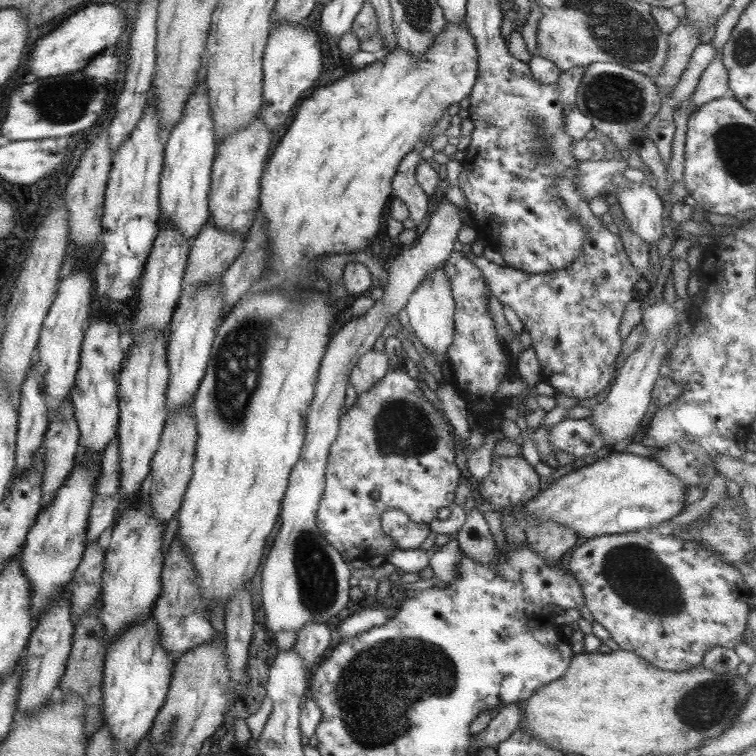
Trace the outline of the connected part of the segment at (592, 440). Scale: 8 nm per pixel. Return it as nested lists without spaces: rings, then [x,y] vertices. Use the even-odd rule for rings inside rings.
[[[565,418],[549,429],[549,450],[571,454],[575,459],[595,454],[604,445],[603,436],[583,419]]]

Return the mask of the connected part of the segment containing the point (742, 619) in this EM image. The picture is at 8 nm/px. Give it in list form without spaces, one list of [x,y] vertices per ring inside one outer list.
[[[659,529],[597,535],[576,544],[564,565],[581,587],[584,606],[595,622],[609,632],[609,638],[621,650],[637,654],[655,668],[683,672],[699,665],[704,652],[713,646],[733,649],[742,643],[741,634],[746,629],[750,610],[747,600],[754,594],[733,565],[698,543],[662,534]]]

